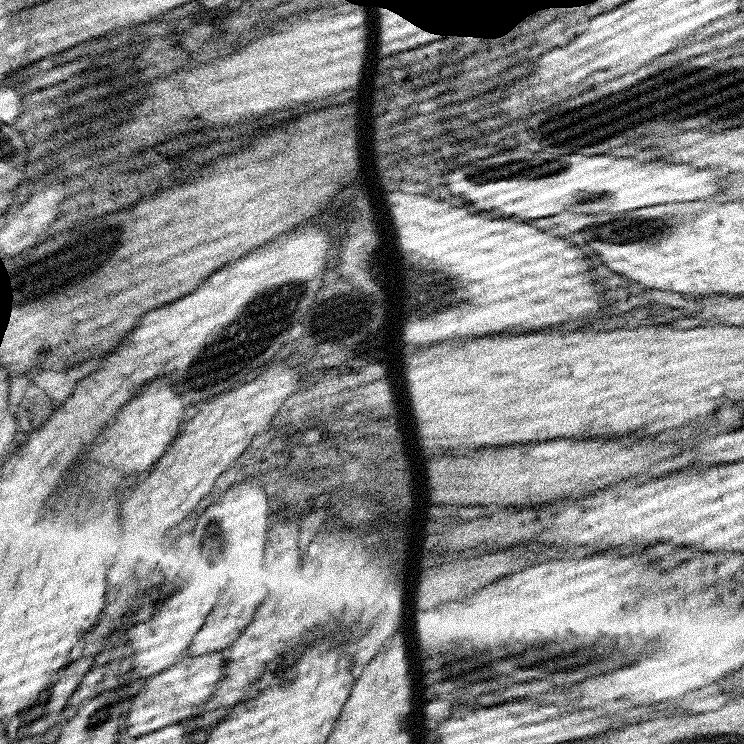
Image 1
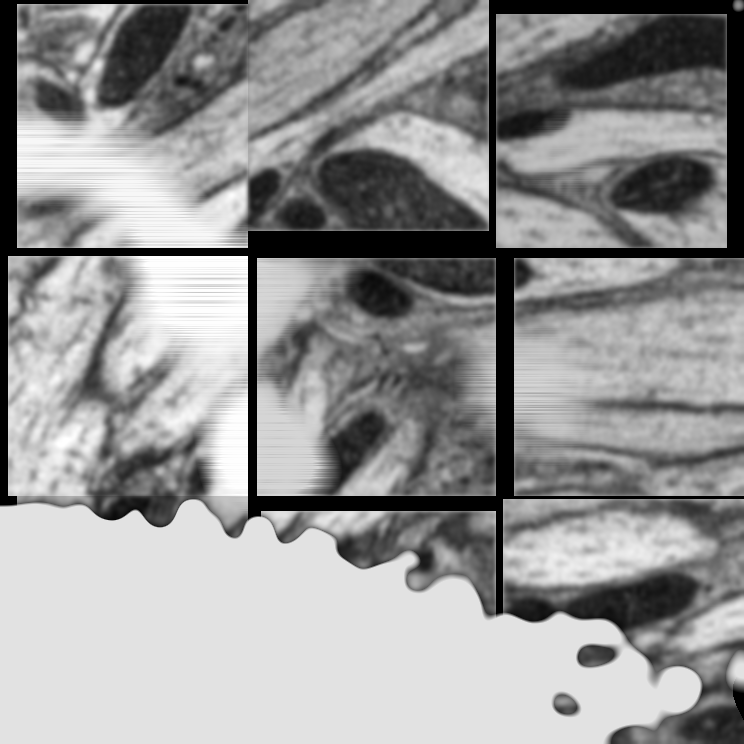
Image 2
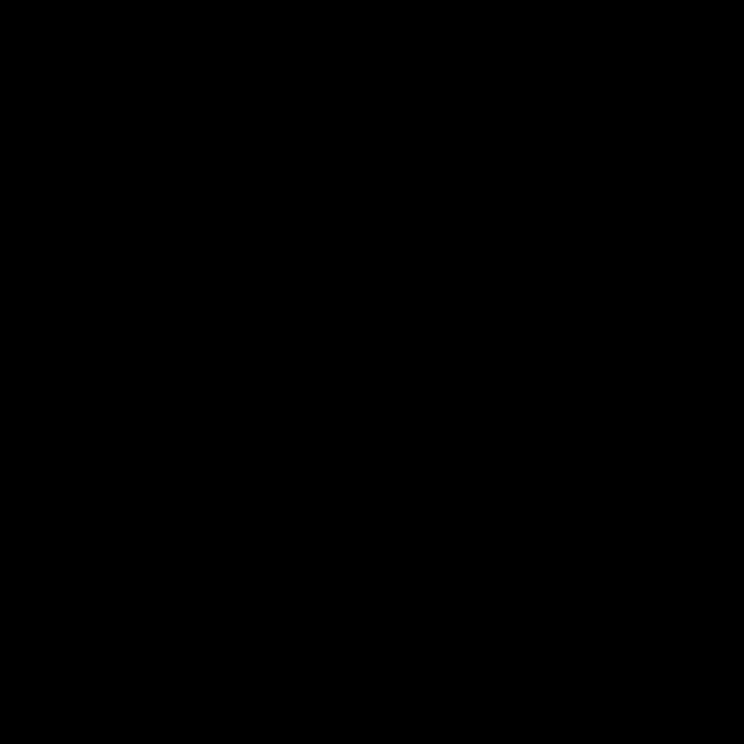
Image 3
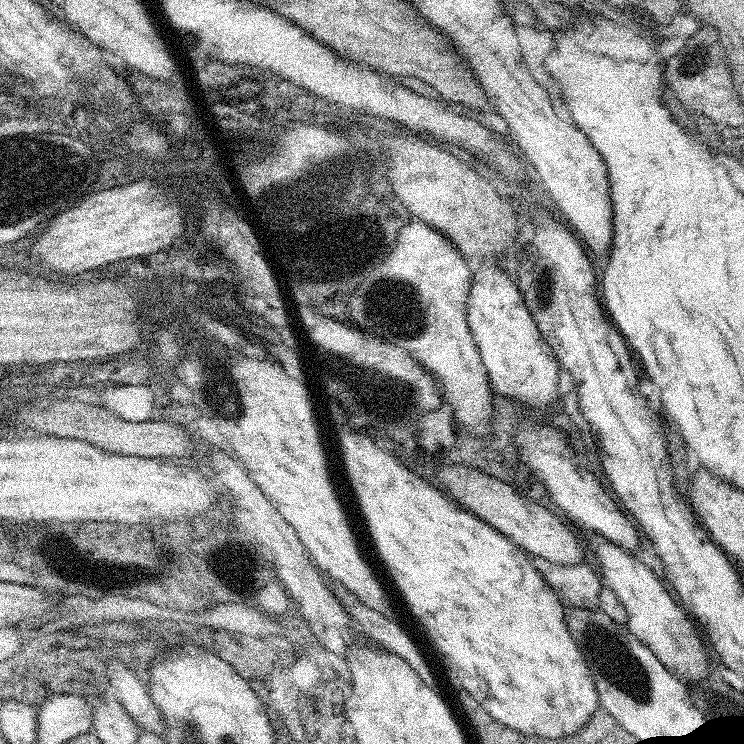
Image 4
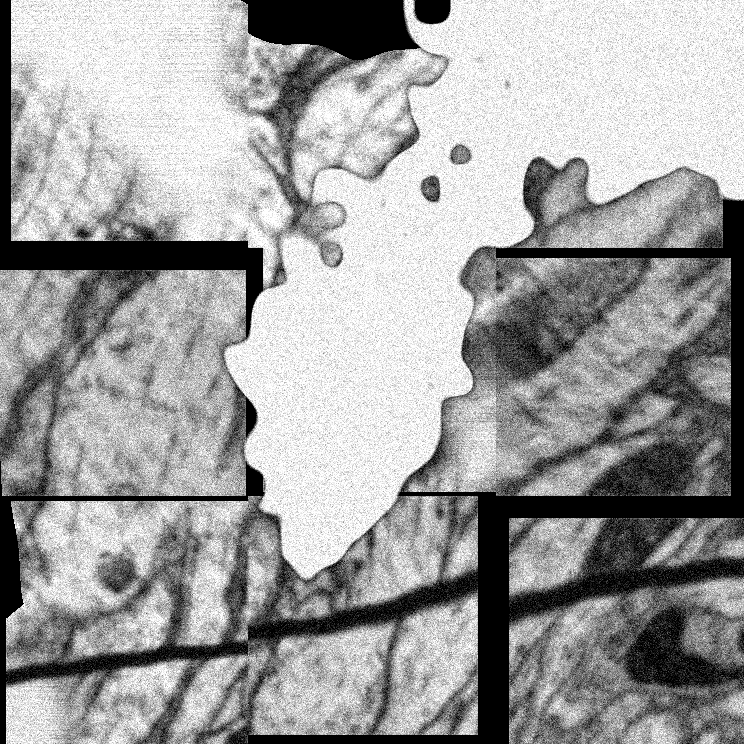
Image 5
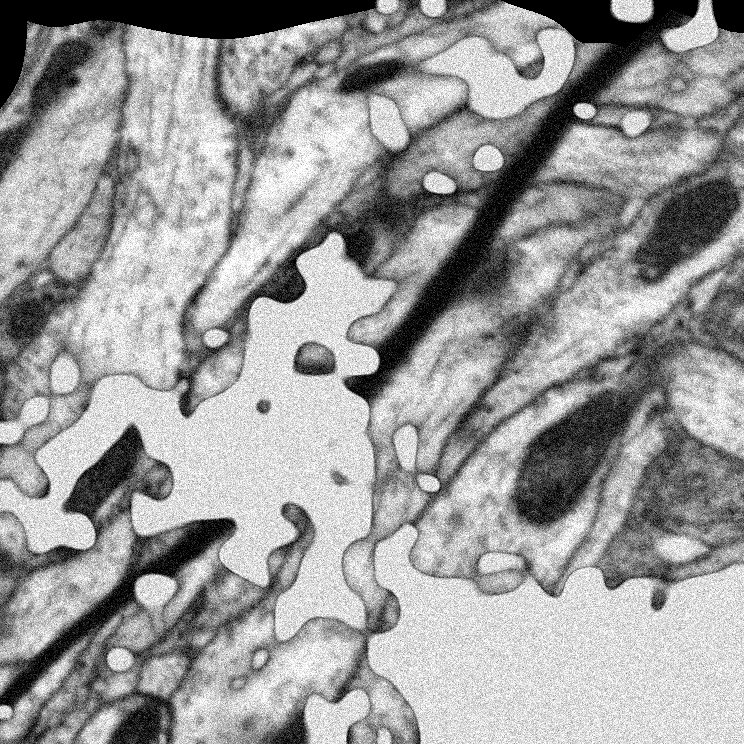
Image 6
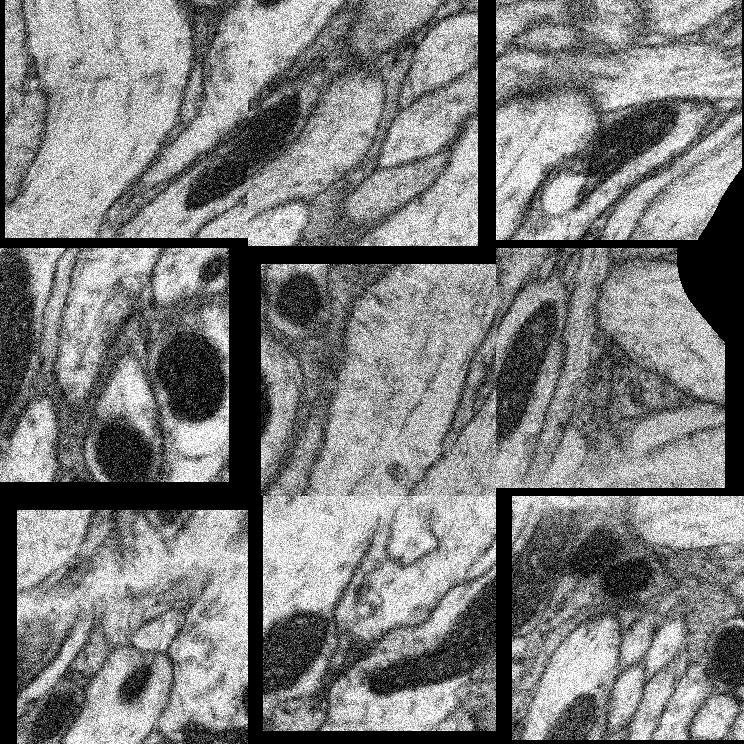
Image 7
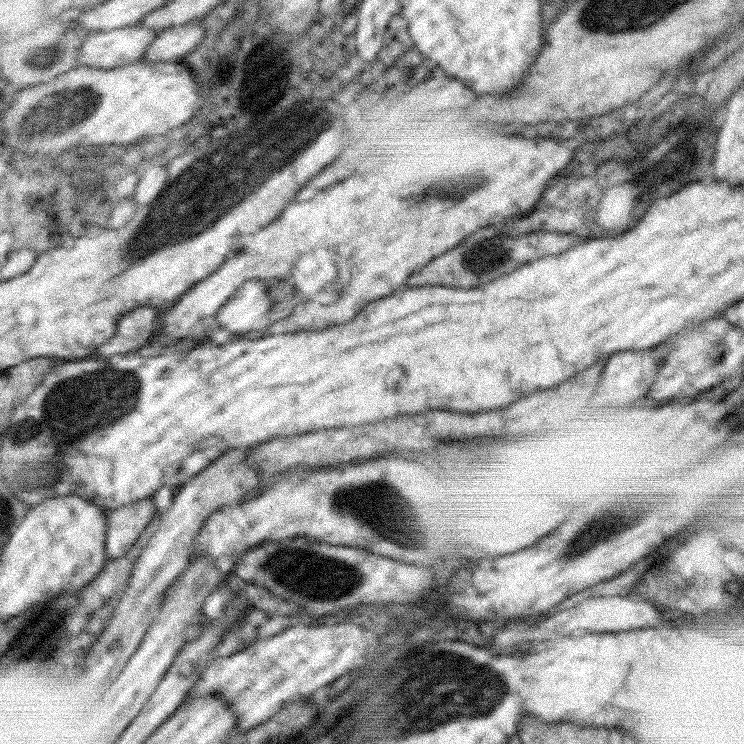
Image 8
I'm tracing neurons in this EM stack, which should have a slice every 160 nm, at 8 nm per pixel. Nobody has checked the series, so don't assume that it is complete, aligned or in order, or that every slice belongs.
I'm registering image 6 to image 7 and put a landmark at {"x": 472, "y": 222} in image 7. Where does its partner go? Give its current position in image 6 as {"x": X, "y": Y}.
{"x": 549, "y": 268}

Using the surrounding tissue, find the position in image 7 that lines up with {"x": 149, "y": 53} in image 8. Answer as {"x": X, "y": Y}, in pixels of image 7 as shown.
{"x": 638, "y": 639}

